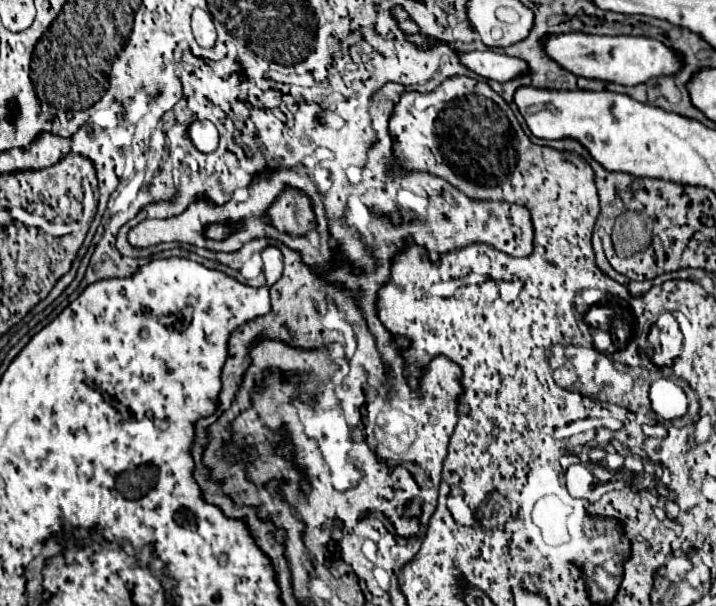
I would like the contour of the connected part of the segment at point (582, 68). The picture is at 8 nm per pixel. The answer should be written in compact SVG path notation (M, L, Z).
M549 33L541 39L545 53L563 69L577 77L601 79L619 85L639 85L655 77L675 75L681 63L675 51L663 47L663 43L649 37L609 37L609 35L587 35L587 33Z

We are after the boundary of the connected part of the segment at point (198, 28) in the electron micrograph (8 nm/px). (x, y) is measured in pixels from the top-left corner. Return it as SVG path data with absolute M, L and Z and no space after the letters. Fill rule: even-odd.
M193 9L191 15L192 33L201 47L213 47L215 43L215 26L211 14L203 9Z

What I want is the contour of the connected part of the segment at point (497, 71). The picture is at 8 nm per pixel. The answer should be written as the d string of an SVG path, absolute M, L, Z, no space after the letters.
M491 49L487 51L469 51L469 53L457 53L457 57L461 59L461 63L471 69L473 73L485 77L485 79L495 79L499 83L505 83L521 73L527 71L525 63L509 57L505 53L495 53Z

